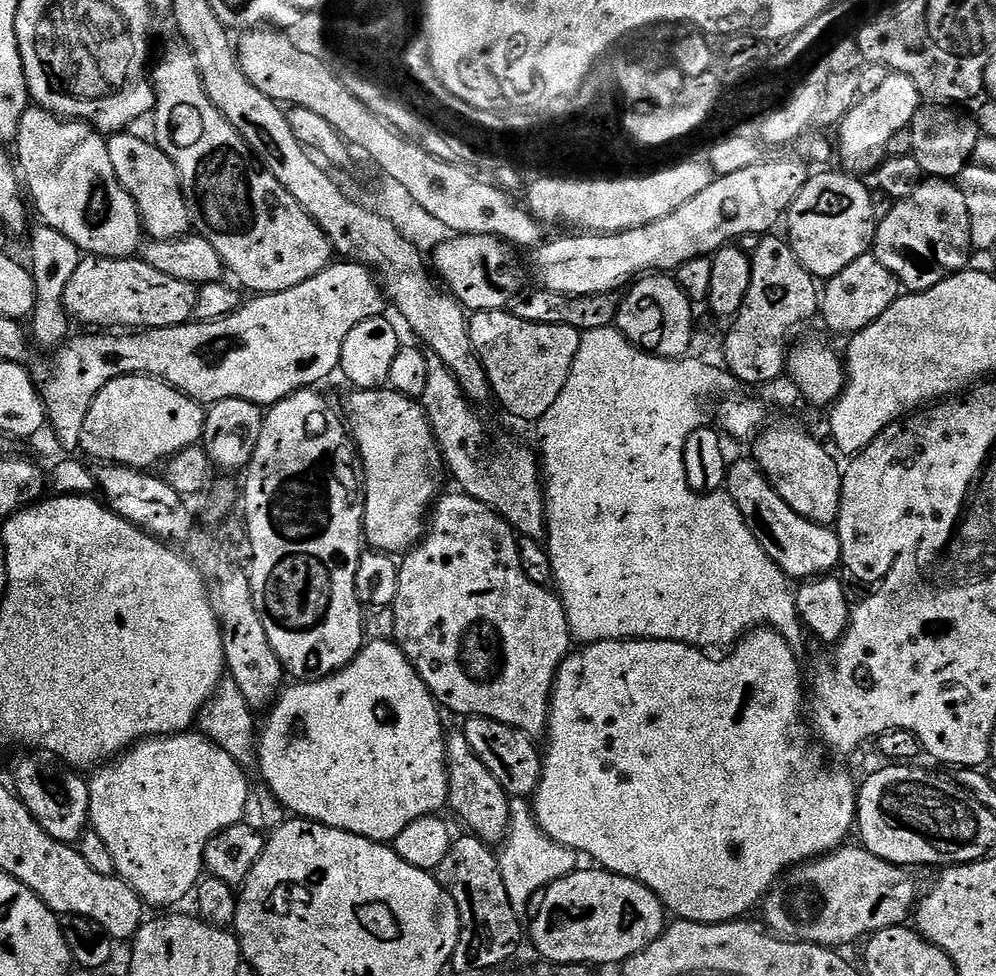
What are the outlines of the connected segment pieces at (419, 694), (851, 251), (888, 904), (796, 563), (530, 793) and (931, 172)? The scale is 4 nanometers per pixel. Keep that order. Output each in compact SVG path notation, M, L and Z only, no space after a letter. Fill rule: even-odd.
M391 639L388 640L376 640L373 642L365 643L364 647L361 648L360 653L350 663L348 663L345 668L340 672L336 672L333 676L327 676L321 680L305 680L303 682L292 682L287 685L277 695L274 703L271 705L270 711L267 713L268 717L265 718L264 724L262 720L262 727L258 732L258 743L256 746L256 758L258 761L258 771L260 770L259 778L265 785L271 788L271 792L276 796L277 802L287 810L293 817L302 819L302 820L313 820L315 824L325 824L331 828L337 828L338 830L346 830L350 834L358 834L362 838L367 840L373 840L379 844L388 844L389 842L395 842L398 838L398 834L402 834L402 830L406 830L406 826L410 826L410 822L414 822L418 818L423 816L435 816L443 809L448 803L448 746L446 743L446 727L440 721L440 715L442 715L442 709L439 704L437 704L436 699L432 697L432 691L426 686L426 682L422 682L422 678L414 670L414 666L406 658L406 654L401 648L398 647L395 642Z
M843 170L809 175L800 187L794 202L788 207L786 239L791 244L798 262L813 278L831 278L850 262L869 255L876 239L876 225L872 192L861 177Z
M841 846L826 856L795 865L772 885L762 909L768 919L767 927L781 940L795 940L797 944L817 944L823 948L840 950L843 944L852 944L860 939L863 941L874 932L903 925L907 921L904 919L913 915L918 903L915 878L904 876L905 869L901 865L886 862L862 846L848 847Z
M745 458L736 460L726 468L726 493L727 499L742 514L746 526L758 538L762 550L784 572L784 575L796 582L803 582L813 578L819 578L831 573L832 568L840 568L840 537L831 527L823 524L815 524L802 514L790 510L786 502L782 502L780 495L774 490L774 486L761 474L756 467L755 460ZM796 579L796 580L795 580Z
M470 716L463 721L463 724L462 731L466 742L470 742L470 750L474 750L474 754L478 754L478 759L482 761L482 766L486 766L486 770L490 770L490 774L494 774L494 778L498 778L498 786L502 786L502 790L506 790L508 797L535 797L536 787L540 785L540 777L544 773L542 752L539 747L536 749L537 741L525 734L525 732L520 732L517 728L511 728L502 722L494 722L494 718Z
M935 102L922 106L914 114L910 125L912 133L912 155L922 166L925 177L956 178L974 154L975 144L980 141L980 129L971 115L963 116L963 111L952 106Z

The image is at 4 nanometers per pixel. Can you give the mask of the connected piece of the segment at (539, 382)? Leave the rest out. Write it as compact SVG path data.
M511 311L478 312L469 319L468 334L492 383L492 395L512 416L538 422L562 394L574 366L582 333L570 326L538 326L514 318Z

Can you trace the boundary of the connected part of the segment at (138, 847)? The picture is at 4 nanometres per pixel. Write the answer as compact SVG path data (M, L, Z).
M200 730L177 732L175 736L153 736L147 740L141 740L139 744L129 748L119 758L97 767L91 773L88 780L88 789L90 790L89 825L91 831L98 834L98 838L102 838L102 842L106 842L106 846L114 858L116 875L139 894L141 901L145 905L151 906L151 904L157 904L160 910L168 910L171 909L168 908L171 904L180 904L187 896L189 899L193 895L196 885L202 879L201 869L204 868L204 851L208 843L222 830L226 830L230 826L243 821L250 795L248 776L249 773L245 769L240 768L234 758L226 754L225 750L220 749L214 741L209 740Z

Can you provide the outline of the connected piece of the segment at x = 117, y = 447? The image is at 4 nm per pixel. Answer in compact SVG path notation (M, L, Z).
M119 376L102 386L88 407L79 451L85 452L85 457L93 456L96 462L152 470L155 464L163 465L182 450L201 443L205 415L205 405L162 380L153 376Z

